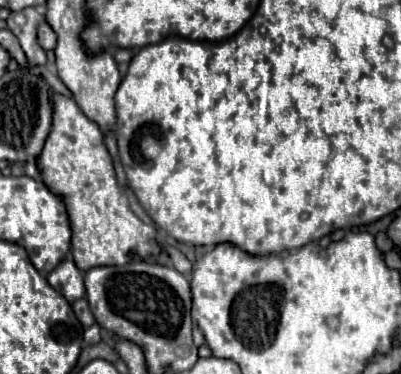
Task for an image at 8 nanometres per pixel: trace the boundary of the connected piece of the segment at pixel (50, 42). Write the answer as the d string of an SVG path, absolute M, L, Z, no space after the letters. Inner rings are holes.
M46 20L40 22L40 28L38 28L38 42L44 50L52 50L56 46L56 34L54 30L50 28L50 24Z

